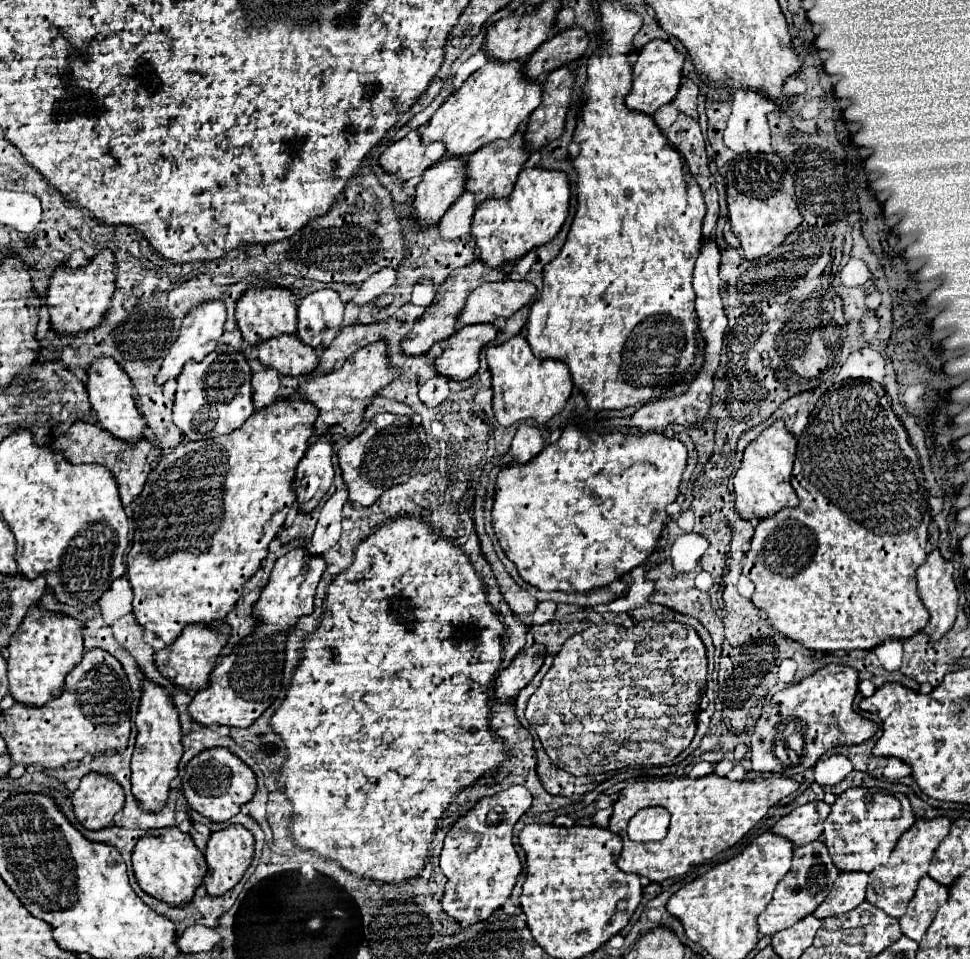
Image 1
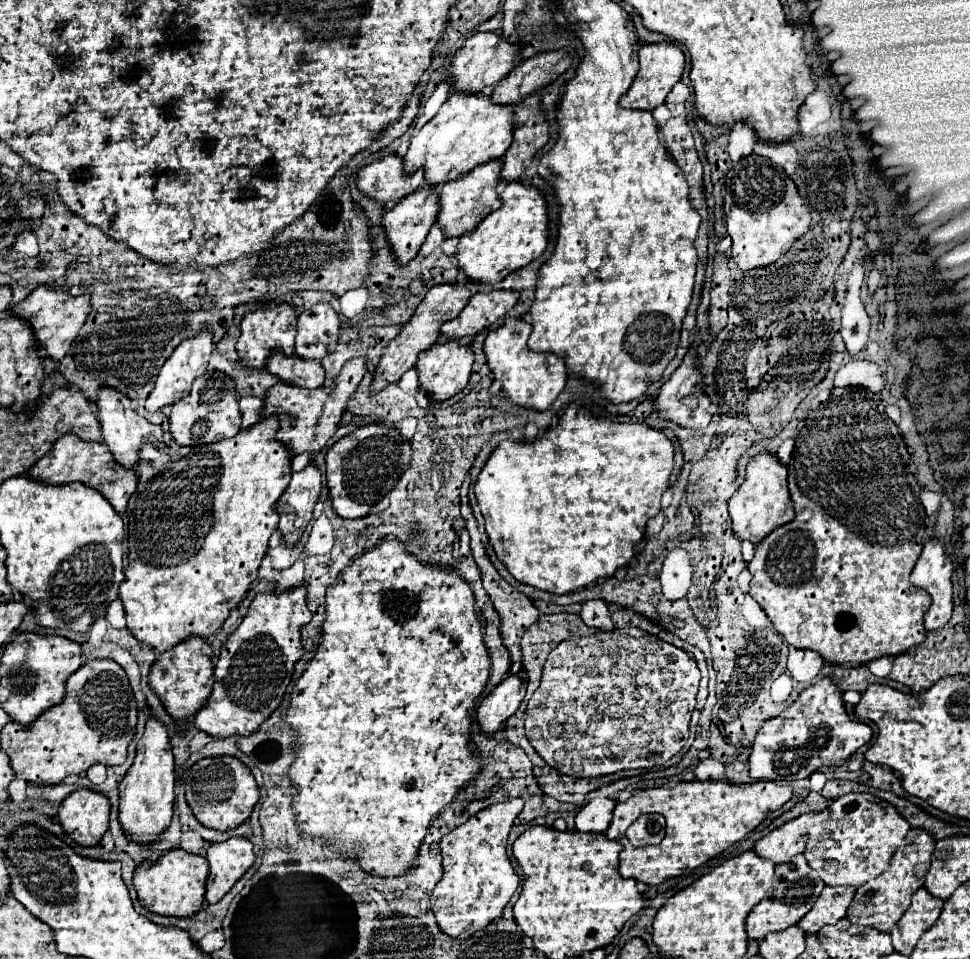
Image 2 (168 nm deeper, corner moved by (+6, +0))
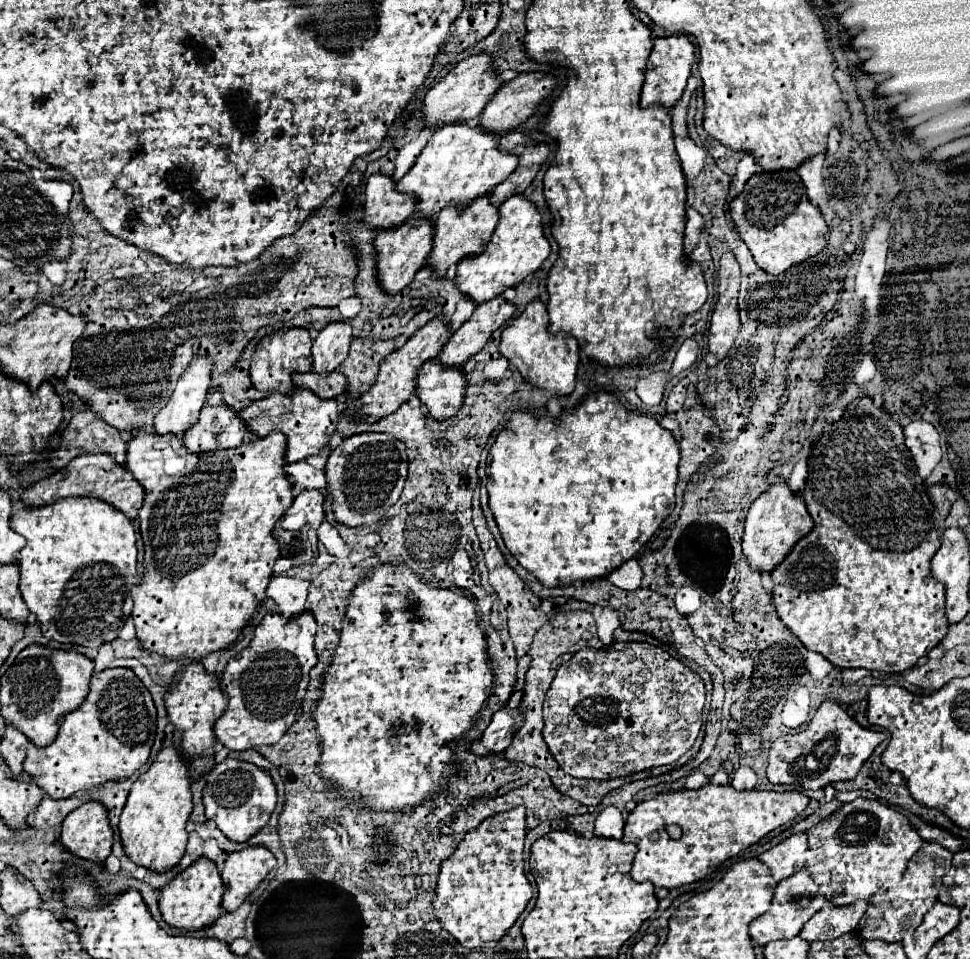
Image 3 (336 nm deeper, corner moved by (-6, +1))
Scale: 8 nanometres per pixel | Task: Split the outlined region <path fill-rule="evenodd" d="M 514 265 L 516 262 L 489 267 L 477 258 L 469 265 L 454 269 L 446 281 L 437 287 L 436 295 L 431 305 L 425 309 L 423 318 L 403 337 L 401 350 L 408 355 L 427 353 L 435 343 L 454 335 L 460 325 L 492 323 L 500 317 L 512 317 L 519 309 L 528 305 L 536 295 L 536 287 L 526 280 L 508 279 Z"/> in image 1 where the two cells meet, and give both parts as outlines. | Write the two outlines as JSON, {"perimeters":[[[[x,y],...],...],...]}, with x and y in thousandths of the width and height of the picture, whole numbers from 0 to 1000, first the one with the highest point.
{"perimeters":[[[[492,269],[484,276],[471,278],[468,281],[458,295],[456,295],[449,302],[449,308],[444,316],[438,322],[436,332],[428,337],[425,345],[423,345],[413,356],[413,365],[421,370],[433,370],[440,368],[448,358],[454,355],[464,352],[470,347],[474,340],[474,328],[478,323],[482,310],[490,303],[492,299],[496,299],[505,294],[520,293],[524,291],[526,283],[530,281],[532,273],[520,274],[520,276],[512,278],[504,278],[498,274],[496,270]]],[[[528,291],[492,299],[482,310],[474,328],[474,339],[507,337],[515,331],[528,331],[546,316],[553,303],[545,293]]]]}

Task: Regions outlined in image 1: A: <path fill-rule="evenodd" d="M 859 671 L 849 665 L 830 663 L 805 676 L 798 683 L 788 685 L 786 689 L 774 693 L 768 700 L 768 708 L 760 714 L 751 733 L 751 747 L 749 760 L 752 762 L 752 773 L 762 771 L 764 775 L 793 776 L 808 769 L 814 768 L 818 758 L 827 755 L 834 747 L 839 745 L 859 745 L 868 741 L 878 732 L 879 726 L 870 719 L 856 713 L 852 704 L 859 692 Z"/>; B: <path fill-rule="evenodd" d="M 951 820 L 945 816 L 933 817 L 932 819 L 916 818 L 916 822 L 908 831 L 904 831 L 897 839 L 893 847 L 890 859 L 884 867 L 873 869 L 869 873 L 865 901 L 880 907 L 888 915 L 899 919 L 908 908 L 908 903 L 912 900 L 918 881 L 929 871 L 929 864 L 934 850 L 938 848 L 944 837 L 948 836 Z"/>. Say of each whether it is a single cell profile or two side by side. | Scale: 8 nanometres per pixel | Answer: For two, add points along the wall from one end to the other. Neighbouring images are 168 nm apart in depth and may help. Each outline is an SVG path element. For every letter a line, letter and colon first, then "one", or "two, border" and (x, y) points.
A: one
B: one

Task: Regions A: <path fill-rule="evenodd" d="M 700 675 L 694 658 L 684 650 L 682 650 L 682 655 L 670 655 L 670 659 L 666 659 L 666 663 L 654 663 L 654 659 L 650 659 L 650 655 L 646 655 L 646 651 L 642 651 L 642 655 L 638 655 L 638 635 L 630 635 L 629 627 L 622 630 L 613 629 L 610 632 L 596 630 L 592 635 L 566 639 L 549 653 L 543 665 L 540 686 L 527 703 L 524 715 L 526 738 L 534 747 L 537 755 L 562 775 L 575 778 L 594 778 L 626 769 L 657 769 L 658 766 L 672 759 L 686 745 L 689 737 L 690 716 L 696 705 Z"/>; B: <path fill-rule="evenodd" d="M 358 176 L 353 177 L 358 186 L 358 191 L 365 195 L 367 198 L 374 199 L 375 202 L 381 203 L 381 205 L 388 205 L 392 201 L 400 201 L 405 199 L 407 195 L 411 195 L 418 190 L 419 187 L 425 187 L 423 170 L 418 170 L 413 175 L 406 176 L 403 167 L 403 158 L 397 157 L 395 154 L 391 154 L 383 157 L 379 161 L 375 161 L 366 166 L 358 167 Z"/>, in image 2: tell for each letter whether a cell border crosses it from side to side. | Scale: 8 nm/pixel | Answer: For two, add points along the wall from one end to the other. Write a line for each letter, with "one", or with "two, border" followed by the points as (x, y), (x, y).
A: one
B: one

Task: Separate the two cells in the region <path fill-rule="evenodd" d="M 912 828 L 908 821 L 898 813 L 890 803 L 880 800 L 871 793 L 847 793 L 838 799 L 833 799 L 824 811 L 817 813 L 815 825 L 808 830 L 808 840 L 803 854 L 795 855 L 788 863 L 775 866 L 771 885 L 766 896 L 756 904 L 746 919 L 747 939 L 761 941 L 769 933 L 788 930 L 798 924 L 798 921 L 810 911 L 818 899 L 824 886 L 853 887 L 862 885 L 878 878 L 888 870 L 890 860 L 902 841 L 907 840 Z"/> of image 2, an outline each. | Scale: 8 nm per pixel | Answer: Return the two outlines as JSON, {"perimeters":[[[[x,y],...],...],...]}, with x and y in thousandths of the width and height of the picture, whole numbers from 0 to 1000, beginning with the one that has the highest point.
{"perimeters":[[[[873,827],[857,834],[849,846],[842,848],[828,891],[851,924],[885,927],[915,907],[924,885],[935,876],[939,865],[936,856],[918,837],[898,827]]],[[[829,891],[820,892],[812,900],[799,903],[795,923],[790,934],[779,943],[769,958],[770,979],[785,981],[793,973],[812,970],[823,964],[823,960],[835,950],[843,937],[851,922],[845,917],[842,907],[835,904]]]]}

